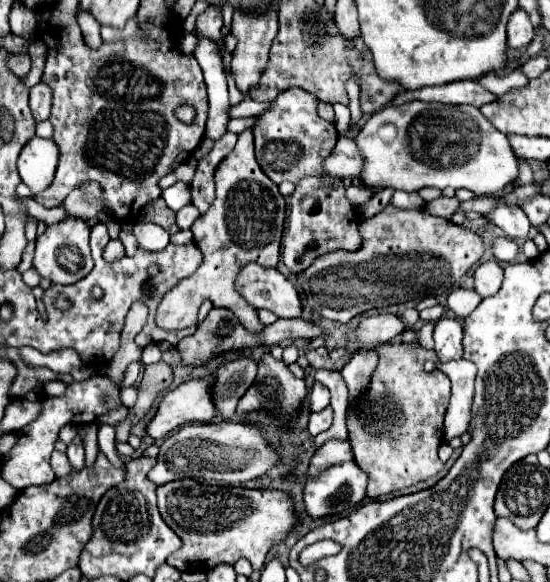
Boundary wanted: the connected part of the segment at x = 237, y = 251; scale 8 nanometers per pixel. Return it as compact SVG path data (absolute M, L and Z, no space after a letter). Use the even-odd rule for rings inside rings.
M247 128L237 134L237 144L233 152L219 164L215 172L217 196L211 208L195 220L191 226L193 240L203 252L203 264L193 272L193 276L181 280L171 288L157 308L157 326L165 330L179 330L197 324L199 306L211 300L217 308L231 310L247 330L259 332L261 322L257 310L249 306L233 288L233 280L241 266L247 262L259 262L263 266L277 266L279 248L285 222L285 198L279 194L277 184L273 184L259 168L253 154L253 130Z

